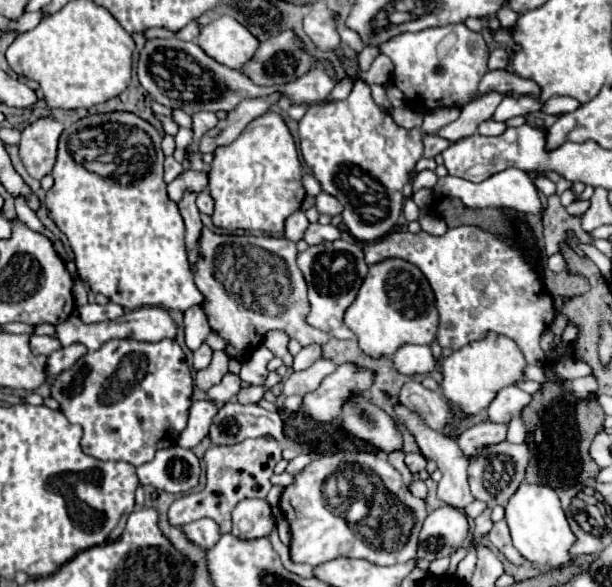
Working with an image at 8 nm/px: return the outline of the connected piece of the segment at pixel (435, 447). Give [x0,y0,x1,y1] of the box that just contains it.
[396,403,474,509]

